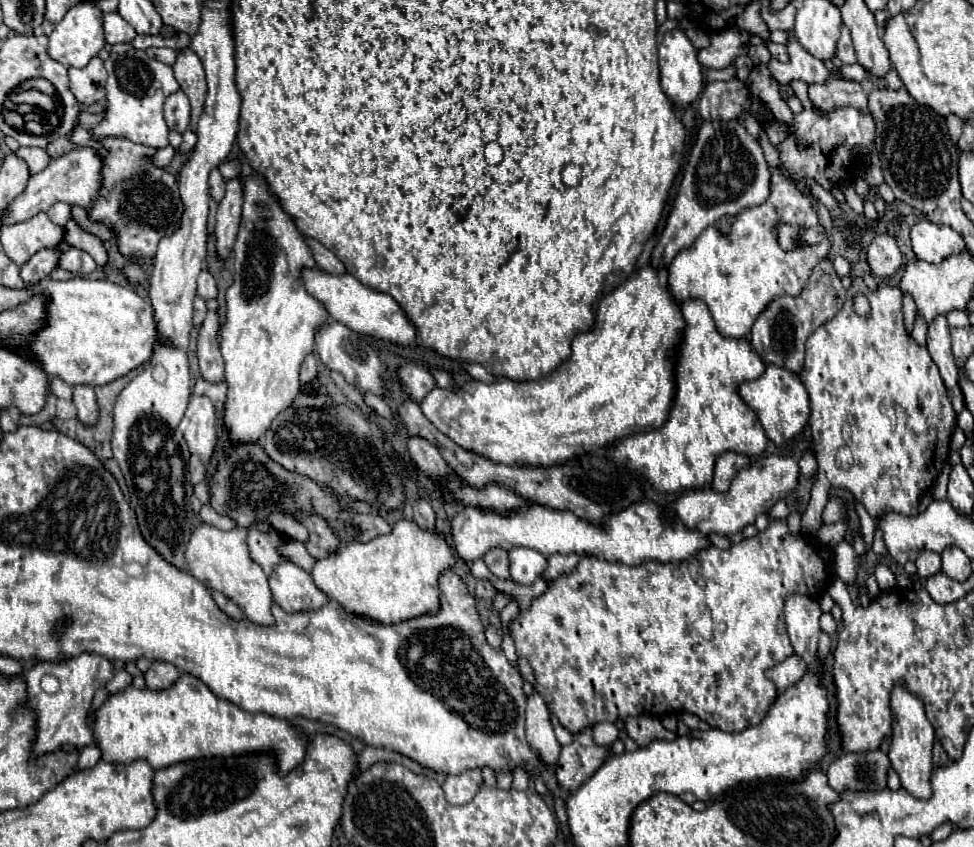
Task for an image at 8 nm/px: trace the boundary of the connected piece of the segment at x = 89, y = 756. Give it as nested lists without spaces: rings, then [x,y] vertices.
[[[86,746],[86,748],[82,748],[82,752],[80,752],[78,770],[92,768],[98,760],[100,760],[100,748],[96,748],[96,746]]]

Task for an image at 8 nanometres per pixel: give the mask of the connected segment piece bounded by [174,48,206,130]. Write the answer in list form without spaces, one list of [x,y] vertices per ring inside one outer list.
[[[190,48],[180,50],[176,64],[174,64],[174,74],[176,80],[180,84],[180,88],[186,92],[186,96],[190,98],[190,128],[194,130],[202,110],[204,110],[204,100],[206,100],[206,78],[204,78],[204,68],[202,62],[198,60],[198,56],[194,56],[194,52]]]

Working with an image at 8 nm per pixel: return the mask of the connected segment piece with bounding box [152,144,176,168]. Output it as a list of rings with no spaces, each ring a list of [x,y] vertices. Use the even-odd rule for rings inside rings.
[[[168,144],[166,148],[160,148],[156,154],[154,154],[154,158],[152,158],[152,162],[156,164],[156,166],[168,166],[170,162],[172,162],[172,158],[174,158],[174,154],[176,154],[176,150]]]

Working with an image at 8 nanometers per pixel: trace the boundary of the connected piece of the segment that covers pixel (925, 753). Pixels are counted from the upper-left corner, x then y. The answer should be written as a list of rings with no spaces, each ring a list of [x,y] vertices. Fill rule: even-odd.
[[[896,684],[896,688],[892,690],[892,714],[894,714],[894,722],[892,722],[894,734],[892,734],[892,744],[890,744],[890,752],[888,752],[892,768],[900,776],[900,784],[904,790],[908,790],[916,798],[928,800],[932,796],[930,776],[934,770],[934,766],[932,766],[934,728],[924,714],[922,702],[916,696],[910,696],[910,692],[906,692],[902,688],[902,684]]]

